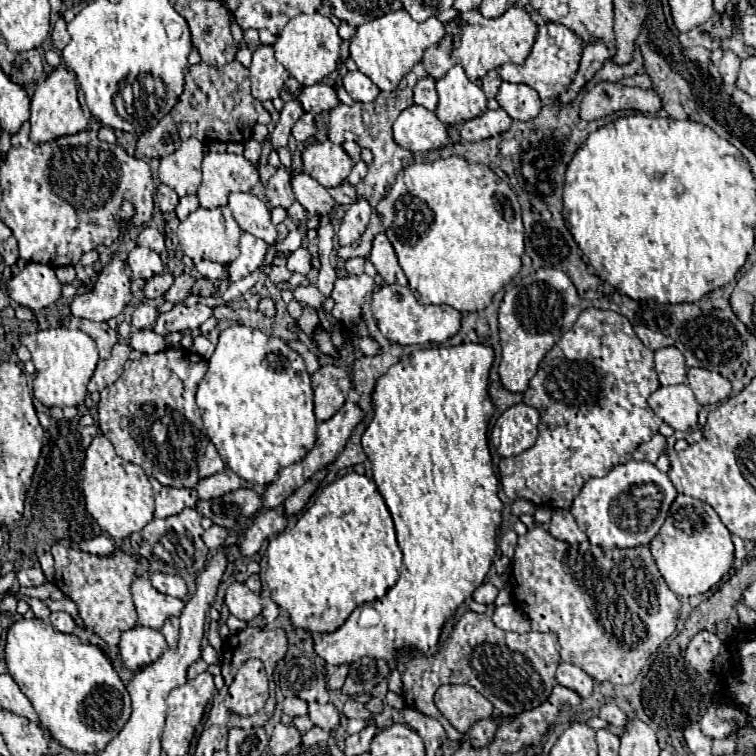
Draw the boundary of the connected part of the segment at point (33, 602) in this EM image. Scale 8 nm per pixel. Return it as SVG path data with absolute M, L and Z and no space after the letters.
M28 599L28 603L30 603L30 609L34 611L34 615L38 617L38 619L42 619L44 623L50 623L50 611L48 611L48 607L40 601L40 599Z

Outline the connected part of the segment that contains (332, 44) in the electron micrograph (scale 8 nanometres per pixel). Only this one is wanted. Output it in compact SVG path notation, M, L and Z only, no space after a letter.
M314 13L314 15L298 15L292 21L288 21L288 25L274 43L274 51L276 59L284 65L290 77L300 81L302 85L314 85L336 69L340 59L340 45L342 39L338 35L336 25L326 15Z

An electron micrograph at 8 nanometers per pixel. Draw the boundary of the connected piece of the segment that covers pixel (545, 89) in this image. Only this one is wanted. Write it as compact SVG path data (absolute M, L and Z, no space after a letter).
M548 21L548 23L538 27L536 41L534 41L534 47L532 47L528 59L522 65L514 65L514 63L502 65L500 67L500 77L502 77L502 81L508 81L508 83L530 85L532 89L538 91L542 103L548 105L554 99L558 99L558 95L562 91L566 91L568 85L572 83L572 79L574 79L574 75L578 71L582 49L584 49L582 39L572 29Z

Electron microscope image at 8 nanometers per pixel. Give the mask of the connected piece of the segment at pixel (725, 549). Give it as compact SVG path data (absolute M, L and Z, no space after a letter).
M688 495L676 497L666 517L666 523L650 541L650 551L666 585L678 597L706 593L730 571L734 561L734 545L730 539L730 531L722 525L720 517L708 503Z

